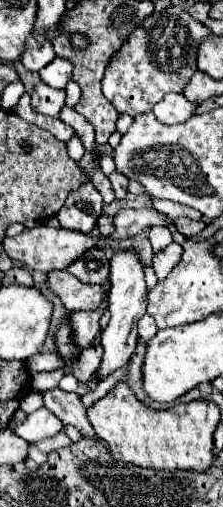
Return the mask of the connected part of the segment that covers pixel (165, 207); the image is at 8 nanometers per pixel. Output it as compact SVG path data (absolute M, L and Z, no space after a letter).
M150 197L153 206L156 210L170 216L169 218L174 221L178 217L188 217L189 219L200 220L202 218L202 214L195 209L192 209L185 205L180 205L179 203L174 203L172 201L156 199L154 197Z

